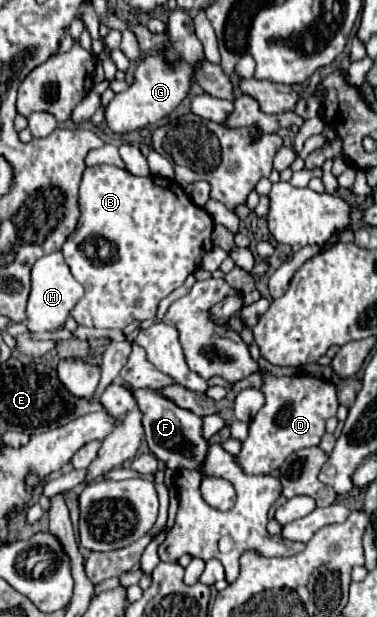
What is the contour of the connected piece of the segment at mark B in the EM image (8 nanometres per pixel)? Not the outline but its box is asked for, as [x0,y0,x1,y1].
[63,166,213,328]

